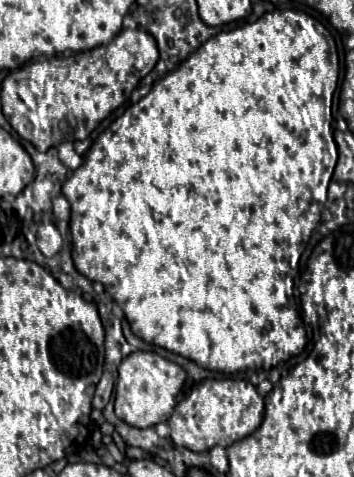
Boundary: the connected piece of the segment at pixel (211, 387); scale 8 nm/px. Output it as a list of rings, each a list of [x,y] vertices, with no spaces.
[[[208,378],[192,388],[188,396],[184,396],[172,416],[168,418],[168,426],[172,430],[176,446],[184,446],[192,452],[206,452],[212,446],[228,448],[236,440],[252,434],[264,416],[264,398],[258,394],[256,386],[248,380],[226,378],[214,380]]]

